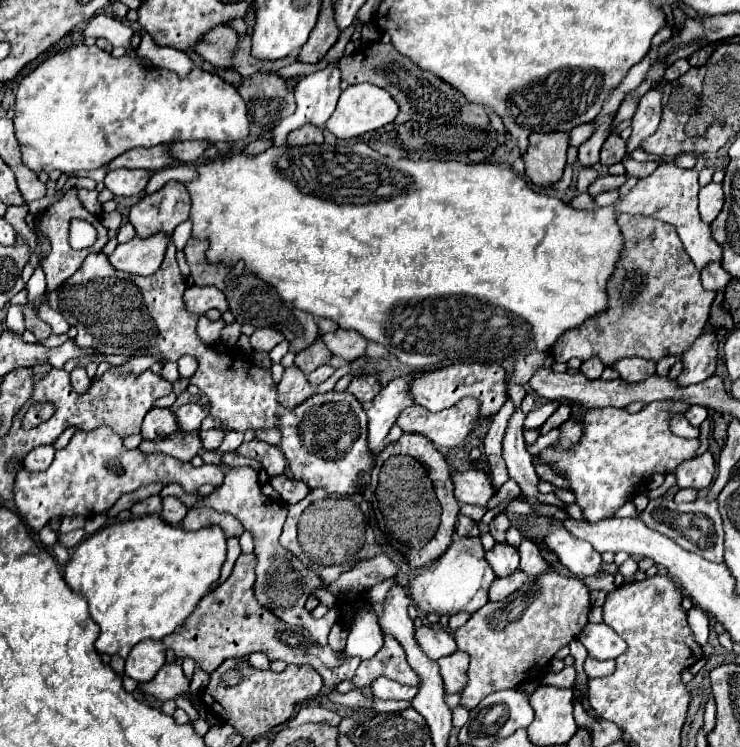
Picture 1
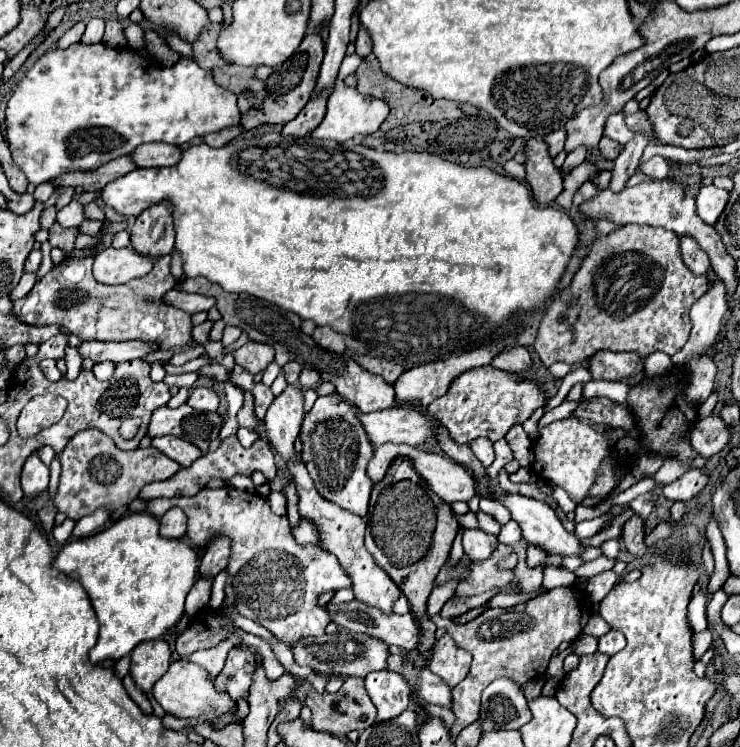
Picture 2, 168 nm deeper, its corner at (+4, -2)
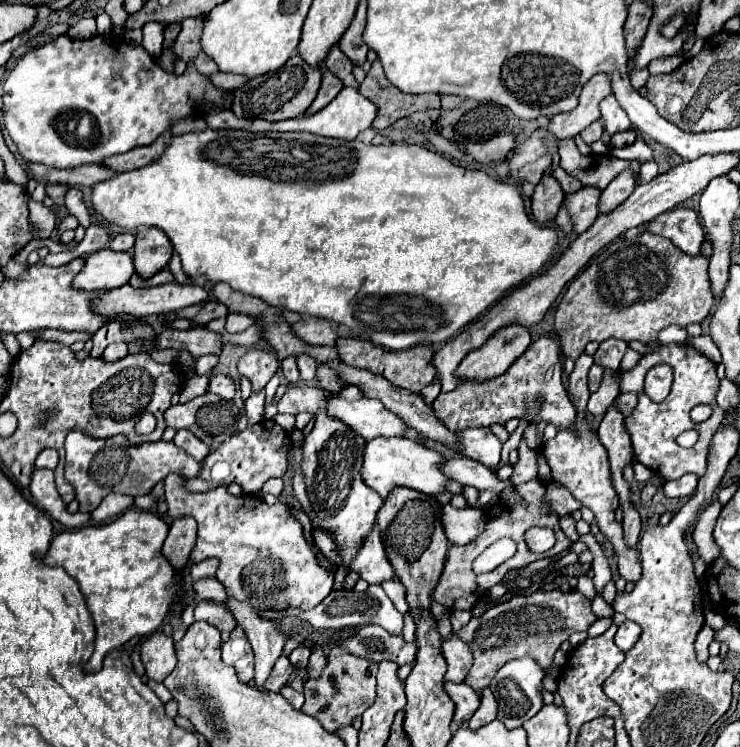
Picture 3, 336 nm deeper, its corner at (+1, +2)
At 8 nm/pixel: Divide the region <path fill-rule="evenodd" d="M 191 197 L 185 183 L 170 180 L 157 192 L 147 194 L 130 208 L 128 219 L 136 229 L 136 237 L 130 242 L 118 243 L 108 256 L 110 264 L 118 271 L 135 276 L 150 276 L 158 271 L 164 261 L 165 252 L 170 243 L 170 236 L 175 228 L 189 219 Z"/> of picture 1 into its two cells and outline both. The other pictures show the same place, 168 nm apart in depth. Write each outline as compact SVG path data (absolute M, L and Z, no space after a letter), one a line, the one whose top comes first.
M170 180L134 204L128 219L139 238L157 233L170 237L179 224L189 219L190 210L191 197L185 183Z
M164 233L152 234L148 238L136 235L130 242L118 243L108 260L118 271L150 276L158 271L164 261L170 239Z

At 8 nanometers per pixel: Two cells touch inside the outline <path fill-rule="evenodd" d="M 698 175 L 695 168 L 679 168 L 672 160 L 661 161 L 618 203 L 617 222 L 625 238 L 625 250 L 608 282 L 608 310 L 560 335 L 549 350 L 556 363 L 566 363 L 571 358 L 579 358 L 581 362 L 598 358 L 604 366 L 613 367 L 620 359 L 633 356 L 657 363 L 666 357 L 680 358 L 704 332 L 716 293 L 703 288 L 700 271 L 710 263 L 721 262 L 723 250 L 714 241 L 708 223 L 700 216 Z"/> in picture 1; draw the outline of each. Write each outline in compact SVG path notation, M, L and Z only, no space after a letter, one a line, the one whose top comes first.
M672 160L661 161L646 178L638 181L624 200L618 203L616 210L619 213L649 216L674 226L688 257L702 271L710 263L721 262L723 250L714 241L708 223L703 222L700 216L698 175L699 171L695 168L679 168Z
M619 213L617 222L625 238L625 250L623 257L616 265L613 276L611 276L608 282L608 310L602 312L600 315L594 316L594 318L589 318L587 322L583 322L579 328L568 330L568 332L560 335L560 338L558 338L557 342L552 345L552 349L549 350L549 354L552 355L556 363L566 363L570 361L571 358L579 358L581 362L590 360L590 358L598 358L598 360L602 361L602 364L604 364L604 366L613 367L615 362L619 361L620 359L633 356L644 358L644 360L652 360L657 363L658 361L666 359L666 357L677 356L680 358L681 355L684 355L685 350L688 350L689 347L692 347L693 341L698 339L699 334L704 332L703 329L707 324L707 320L709 319L709 312L711 308L710 306L715 300L714 298L716 296L716 293L707 291L701 285L700 271L696 268L690 257L688 257L688 254L684 249L684 245L682 244L682 241L680 241L680 237L678 237L676 228L674 226L671 226L671 224L666 224L661 220L656 220L656 218L651 218L649 216L632 215L627 213Z

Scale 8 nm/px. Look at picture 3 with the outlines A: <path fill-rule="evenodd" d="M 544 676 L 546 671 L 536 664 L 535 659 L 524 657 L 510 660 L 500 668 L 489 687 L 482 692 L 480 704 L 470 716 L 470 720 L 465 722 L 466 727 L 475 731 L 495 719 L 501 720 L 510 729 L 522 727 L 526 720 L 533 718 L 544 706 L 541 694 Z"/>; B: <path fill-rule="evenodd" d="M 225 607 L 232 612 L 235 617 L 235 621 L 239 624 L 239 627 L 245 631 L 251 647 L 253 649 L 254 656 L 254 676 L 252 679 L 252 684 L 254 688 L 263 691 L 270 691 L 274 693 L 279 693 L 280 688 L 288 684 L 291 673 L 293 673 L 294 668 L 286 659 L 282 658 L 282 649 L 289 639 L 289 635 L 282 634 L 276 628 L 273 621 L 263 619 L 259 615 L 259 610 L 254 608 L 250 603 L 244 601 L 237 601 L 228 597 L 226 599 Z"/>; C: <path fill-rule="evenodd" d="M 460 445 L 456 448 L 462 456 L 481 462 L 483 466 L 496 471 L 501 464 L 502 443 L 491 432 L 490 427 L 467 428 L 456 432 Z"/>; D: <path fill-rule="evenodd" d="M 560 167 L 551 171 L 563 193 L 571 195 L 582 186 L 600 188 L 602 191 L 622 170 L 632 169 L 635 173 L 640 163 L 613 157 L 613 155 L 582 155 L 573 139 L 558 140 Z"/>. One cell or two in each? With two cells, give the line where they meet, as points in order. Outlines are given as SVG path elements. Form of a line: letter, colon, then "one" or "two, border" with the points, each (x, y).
A: two, border (489, 687), (497, 705), (496, 718)
B: two, border (281, 659), (272, 667), (268, 675), (265, 682), (266, 690)
C: one
D: two, border (559, 167), (573, 175), (582, 185)

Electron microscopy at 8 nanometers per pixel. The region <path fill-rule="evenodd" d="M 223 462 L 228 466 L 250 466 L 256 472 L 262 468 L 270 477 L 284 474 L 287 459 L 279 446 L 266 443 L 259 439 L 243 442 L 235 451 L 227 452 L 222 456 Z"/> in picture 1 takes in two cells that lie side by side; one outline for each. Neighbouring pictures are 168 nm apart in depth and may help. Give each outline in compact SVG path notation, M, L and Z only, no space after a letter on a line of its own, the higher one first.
M253 439L250 442L243 442L237 451L244 457L260 462L270 477L284 474L287 459L279 446Z
M237 450L225 453L222 456L222 459L224 463L228 464L228 466L232 466L232 468L239 468L240 466L250 466L251 468L254 468L256 472L259 472L263 468L260 462L240 455Z

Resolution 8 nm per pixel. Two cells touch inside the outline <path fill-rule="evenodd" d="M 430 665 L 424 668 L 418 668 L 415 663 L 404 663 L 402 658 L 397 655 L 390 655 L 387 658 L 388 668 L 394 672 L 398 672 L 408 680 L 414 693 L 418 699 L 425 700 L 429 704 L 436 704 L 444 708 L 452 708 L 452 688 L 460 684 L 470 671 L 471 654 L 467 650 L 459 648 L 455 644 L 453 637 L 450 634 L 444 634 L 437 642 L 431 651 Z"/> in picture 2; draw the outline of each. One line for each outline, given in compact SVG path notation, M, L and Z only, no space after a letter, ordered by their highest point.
M447 633L435 642L429 660L430 672L439 676L451 689L460 684L470 671L471 654L459 648L453 637Z
M390 655L387 658L388 668L398 672L408 680L418 699L425 700L429 704L436 704L444 708L452 708L452 689L444 683L439 676L430 672L428 667L418 668L415 663L404 663L397 655Z

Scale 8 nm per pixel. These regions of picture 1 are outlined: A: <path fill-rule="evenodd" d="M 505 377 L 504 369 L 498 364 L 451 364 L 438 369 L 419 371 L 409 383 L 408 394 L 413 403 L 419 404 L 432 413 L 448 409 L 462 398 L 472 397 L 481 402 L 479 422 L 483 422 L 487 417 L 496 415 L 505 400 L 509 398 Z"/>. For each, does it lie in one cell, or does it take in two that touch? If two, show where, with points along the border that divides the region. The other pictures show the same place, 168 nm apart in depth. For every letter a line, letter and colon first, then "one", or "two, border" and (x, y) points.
A: one

